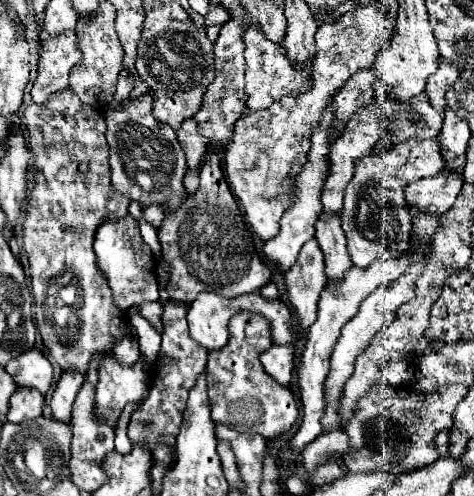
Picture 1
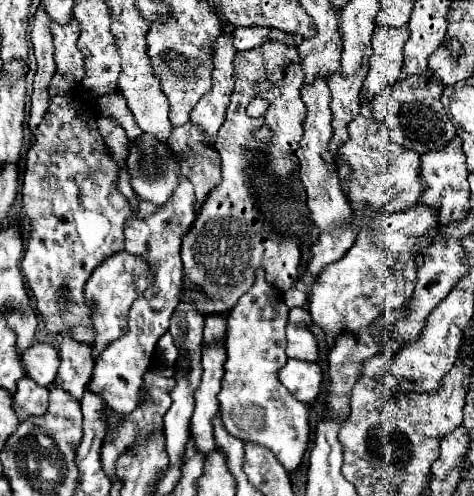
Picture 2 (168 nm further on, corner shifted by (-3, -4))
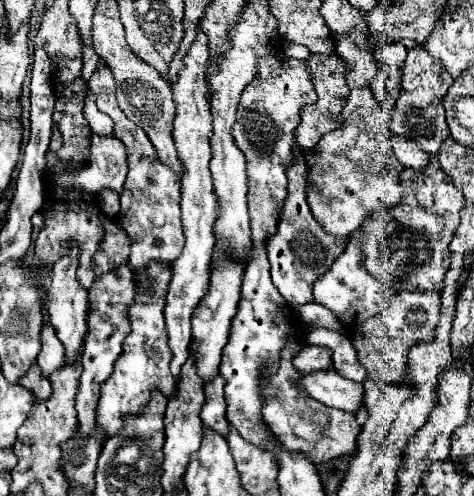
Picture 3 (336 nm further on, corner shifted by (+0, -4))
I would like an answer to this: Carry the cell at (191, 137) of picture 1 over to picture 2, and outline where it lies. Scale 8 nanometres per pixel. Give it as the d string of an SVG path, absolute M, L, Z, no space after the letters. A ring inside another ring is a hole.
M232 27L228 31L222 31L212 47L214 47L212 89L198 101L198 105L190 113L190 123L198 125L204 131L204 135L210 137L210 143L216 137L220 125L224 123L228 101L234 91L232 61L236 57L236 49L232 45Z

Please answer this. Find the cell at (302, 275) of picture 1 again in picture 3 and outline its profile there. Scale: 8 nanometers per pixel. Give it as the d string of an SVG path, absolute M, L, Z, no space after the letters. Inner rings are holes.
M345 35L335 38L337 52L351 65L345 75L351 93L343 107L343 127L325 133L317 145L317 159L307 181L307 203L327 233L349 237L349 233L359 229L363 219L379 205L397 205L401 201L399 175L403 165L397 161L393 151L389 151L389 131L381 125L379 105L369 87L369 81L377 75L373 49L357 49L357 45Z

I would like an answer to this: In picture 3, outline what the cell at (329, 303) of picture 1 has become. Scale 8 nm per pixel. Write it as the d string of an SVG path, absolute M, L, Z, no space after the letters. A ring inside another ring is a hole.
M361 229L351 233L345 253L341 253L341 257L333 263L333 267L325 275L321 275L313 287L315 301L321 303L323 307L331 309L341 323L353 323L353 327L357 327L357 313L359 313L359 323L363 323L365 319L381 313L381 309L385 309L387 301L395 295L393 289L385 287L381 281L377 281L373 275L369 275L365 271L365 267L361 265L359 247L361 247Z

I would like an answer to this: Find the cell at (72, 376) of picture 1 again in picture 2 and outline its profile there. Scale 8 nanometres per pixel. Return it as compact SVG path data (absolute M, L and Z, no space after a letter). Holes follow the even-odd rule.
M68 333L60 335L60 369L56 375L56 385L70 393L76 401L82 399L86 385L92 375L94 359L92 347L74 341Z

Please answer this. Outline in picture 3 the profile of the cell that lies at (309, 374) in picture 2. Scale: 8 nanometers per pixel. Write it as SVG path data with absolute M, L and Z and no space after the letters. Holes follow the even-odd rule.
M333 369L301 377L299 387L327 407L337 407L353 415L363 409L363 383L343 379Z

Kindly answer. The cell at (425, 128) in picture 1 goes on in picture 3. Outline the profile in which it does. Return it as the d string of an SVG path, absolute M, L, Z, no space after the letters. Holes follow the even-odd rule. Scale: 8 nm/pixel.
M423 47L411 49L403 63L403 83L401 85L407 85L407 91L403 91L397 99L397 105L393 111L395 113L393 125L391 125L393 133L405 135L413 143L421 145L421 149L427 151L429 155L437 155L437 151L441 149L441 143L449 137L443 97L445 97L447 89L451 87L451 83L453 83L453 79L449 77L449 73L445 73L445 67L441 65L441 61L437 61L437 57L429 57L429 53L425 53Z

